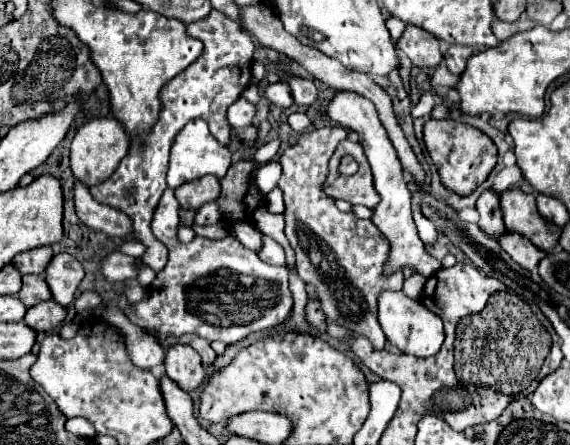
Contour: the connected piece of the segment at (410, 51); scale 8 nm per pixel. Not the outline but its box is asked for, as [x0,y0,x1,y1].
[398,25,444,69]

